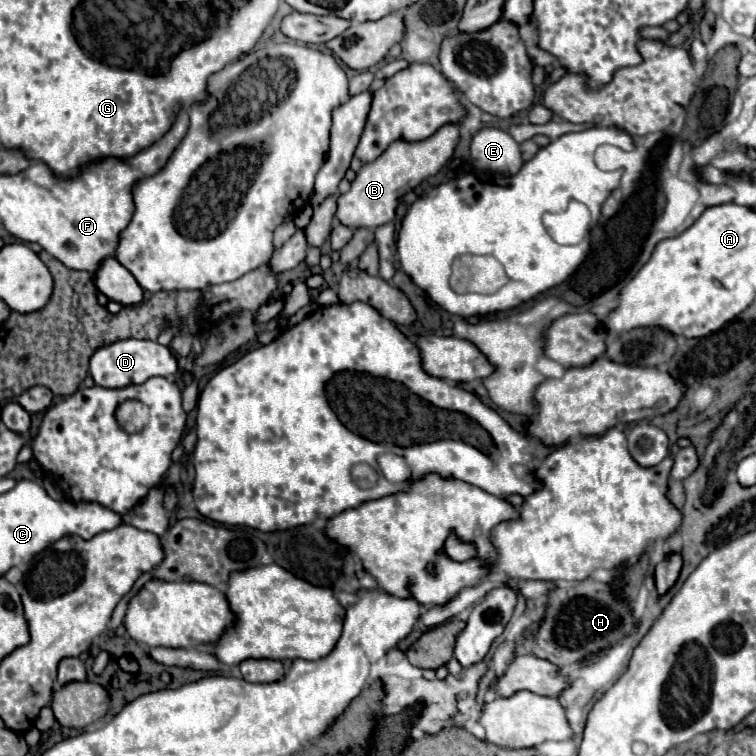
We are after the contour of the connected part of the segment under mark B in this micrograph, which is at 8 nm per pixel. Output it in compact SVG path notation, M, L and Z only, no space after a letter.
M446 124L444 128L440 128L440 132L436 132L436 136L430 136L420 144L408 144L404 140L392 142L386 148L386 152L380 154L374 162L364 164L356 172L350 190L338 196L336 220L348 228L370 228L370 230L392 222L398 206L398 196L416 188L428 176L434 176L452 156L456 140L458 140L458 124Z

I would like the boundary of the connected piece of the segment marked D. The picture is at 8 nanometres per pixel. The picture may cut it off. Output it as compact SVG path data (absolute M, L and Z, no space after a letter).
M126 338L112 344L100 346L90 358L90 376L98 386L104 388L122 388L128 384L142 384L152 376L170 376L178 370L177 359L168 346L162 346L152 340Z

